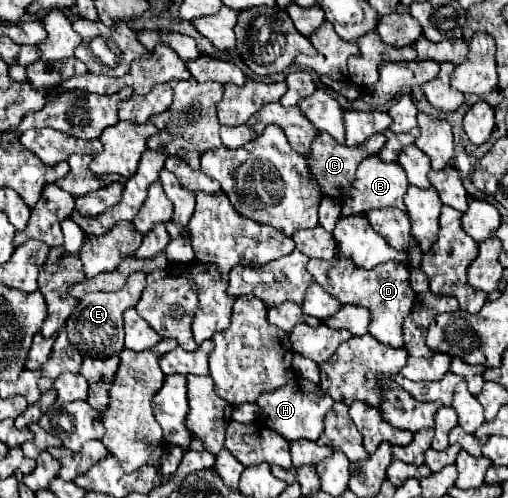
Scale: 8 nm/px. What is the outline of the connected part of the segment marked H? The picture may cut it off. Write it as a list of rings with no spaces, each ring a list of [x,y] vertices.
[[[295,378],[293,382],[289,382],[289,386],[281,386],[271,394],[261,394],[261,398],[257,398],[255,404],[261,408],[261,420],[265,426],[279,432],[285,440],[295,442],[299,438],[317,440],[321,436],[323,418],[331,410],[333,400],[319,388],[319,384]]]

